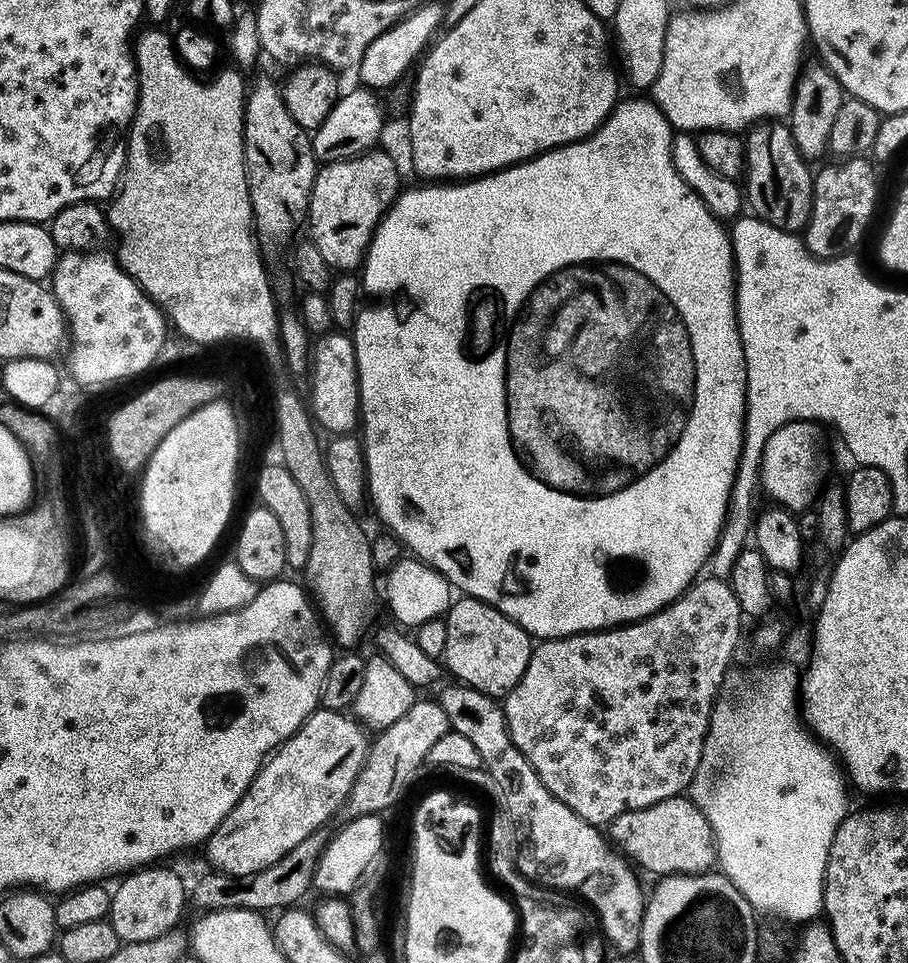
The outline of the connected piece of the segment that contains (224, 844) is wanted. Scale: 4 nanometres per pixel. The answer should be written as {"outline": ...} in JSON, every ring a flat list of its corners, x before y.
{"outline":[[317,707,316,711,308,715,306,722,302,722,299,730,269,755,238,806,226,814,218,830,214,830,212,837,207,840,208,860,212,863,209,865,215,871,231,876,258,874,258,870,274,866,274,862,290,854,298,842,325,827,329,823,327,820,339,813,344,799,350,794,350,786,354,786,354,778,358,778,366,762,370,745,370,736,367,734,365,725,351,715]]}

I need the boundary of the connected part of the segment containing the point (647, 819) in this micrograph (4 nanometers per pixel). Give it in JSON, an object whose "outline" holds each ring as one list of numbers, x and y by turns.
{"outline":[[684,794,654,802,654,806,642,806,642,810,618,814,607,825,606,836,637,869,645,868,656,878,707,872,717,863,716,839,710,822,706,822,706,814]]}

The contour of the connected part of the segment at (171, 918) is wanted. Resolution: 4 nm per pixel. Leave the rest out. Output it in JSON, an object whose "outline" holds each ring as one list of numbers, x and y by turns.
{"outline":[[145,866,127,873,117,888,111,889,112,901,108,911,108,923,114,926,120,941,126,944,150,942,162,934,173,931,186,908,186,884,172,868]]}

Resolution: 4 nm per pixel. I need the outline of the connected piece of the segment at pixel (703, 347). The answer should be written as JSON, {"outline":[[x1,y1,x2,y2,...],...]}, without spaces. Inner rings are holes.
{"outline":[[624,98,624,99,621,99,621,100,620,100,620,101,619,101,619,103,617,103,617,105,616,105,616,107,615,107,615,108,613,108,613,109,612,109,612,113,610,113,610,114,609,114,609,115,608,115,608,116,607,116,607,117,606,117,606,118,605,118,605,119,604,119,604,121,603,121,603,122,602,122,602,126,601,126,601,127,600,127,600,128,599,128,599,130,598,130,598,131,597,131,597,132,593,132,593,133,592,133,592,135,591,135,591,136,589,136,589,137,588,137,588,139,587,139,587,140,579,140,579,141,578,141,578,142,574,142,574,143,573,143,573,144,564,144,564,145,563,145,563,146,562,146,562,147,561,147,561,148,554,148,554,149,552,149,552,151,550,151,550,152,544,152,544,153,543,153,543,154,542,154,542,155,540,155,540,156,535,156,535,157,534,157,534,158,533,158,533,160,525,160,525,161,524,161,524,163,523,163,523,164,514,164,514,165,512,165,512,167,511,167,511,168,503,168,503,169,502,169,502,171,501,171,501,172,491,172,491,174,489,174,489,176,478,176,478,177,476,177,476,179,475,179,475,180,465,180,465,181,463,181,463,182,424,182,424,183,421,183,421,184,420,184,420,185,419,185,419,186,420,186,420,187,421,187,421,188,408,188,408,187,405,187,405,188,404,188,404,189,403,189,403,191,401,191,401,193,400,193,400,195,399,195,399,196,397,196,397,198,396,198,396,201,395,201,395,202,393,202,393,203,392,203,392,205,391,205,391,206,390,206,390,207,389,207,389,208,388,208,388,210,387,210,387,212,385,212,385,213,384,213,384,219,383,219,383,220,381,220,381,222,380,222,380,224,379,224,379,226,377,226,377,227,376,227,376,233,374,233,374,234,373,234,373,236,372,236,372,241,371,241,371,242,370,242,370,246,369,246,369,247,368,247,368,253,367,253,367,254,365,254,365,255,364,255,364,262,363,262,363,265,362,265,362,273,363,273,363,272,364,272,364,276,363,276,363,275,362,275,362,288,363,288,363,291,364,291,364,292,365,292,365,293,367,293,367,295,368,295,368,292,369,292,369,294,370,294,370,295,372,295,372,296,385,296,385,300,384,300,384,304,372,304,372,305,370,305,370,306,369,306,369,308,364,308,364,307,361,307,361,308,360,308,360,309,359,309,359,311,357,311,357,313,356,313,356,319,355,319,355,321,354,321,354,323,353,323,353,325,352,325,352,327,351,327,351,329,350,329,350,335,351,335,351,338,352,338,352,341,353,341,353,342,354,342,354,350,355,350,355,351,356,351,356,365,357,365,357,366,358,366,358,386,359,386,359,387,360,387,360,424,361,424,361,425,362,425,362,443,363,443,363,445,364,445,364,465,365,465,365,466,366,466,366,474,367,474,367,475,368,475,368,479,367,479,367,481,366,481,366,496,367,496,367,499,368,499,368,500,369,500,369,501,370,501,370,508,371,508,371,504,372,504,372,508,373,508,373,510,374,510,374,511,376,511,376,516,377,516,377,518,378,518,378,519,380,519,380,520,381,520,381,522,382,522,382,523,384,523,384,524,385,524,385,526,386,526,386,527,388,527,388,528,385,528,385,529,387,529,387,531,388,531,388,532,389,532,389,533,391,533,391,535,393,535,393,536,395,536,395,537,396,537,396,539,397,539,397,540,399,540,399,541,400,541,400,543,401,543,401,545,403,545,403,547,404,547,404,548,405,548,405,549,407,549,407,551,408,551,408,548,409,548,409,550,410,550,410,551,412,551,412,552,409,552,409,553,411,553,411,555,412,555,412,556,413,556,413,557,415,557,415,559,418,559,418,560,420,560,420,561,421,561,421,562,422,562,422,563,424,563,424,564,428,564,428,565,429,565,429,566,431,566,431,568,433,568,433,569,434,569,434,570,438,570,438,571,439,571,439,572,441,572,441,574,442,574,442,575,443,575,443,576,445,576,445,578,447,578,447,580,448,580,448,582,449,582,449,584,451,584,451,585,452,585,452,587,453,587,453,589,456,589,456,590,459,590,459,591,460,591,460,592,461,592,461,593,463,593,463,595,466,595,466,596,473,596,473,597,474,597,474,598,478,598,478,599,479,599,479,600,481,600,481,601,482,601,482,602,486,602,486,603,487,603,487,604,489,604,489,605,490,605,490,606,494,606,494,607,495,607,495,608,497,608,497,610,499,610,499,611,500,611,500,612,501,612,501,613,502,613,502,614,506,614,506,615,507,615,507,616,508,616,508,617,509,617,509,618,511,618,511,619,512,619,512,621,514,621,514,623,515,623,515,624,517,624,517,625,518,625,518,626,522,626,522,630,526,630,526,631,527,631,527,632,528,632,528,634,529,634,529,636,531,636,531,637,533,637,533,638,539,638,539,639,540,639,540,640,557,640,557,638,558,638,558,637,560,637,560,636,577,636,577,634,578,634,578,633,579,633,579,632,603,632,603,631,604,631,604,629,606,629,606,628,615,628,615,627,617,627,617,626,619,626,619,625,622,625,622,624,632,624,632,623,633,623,633,622,635,622,635,620,641,620,641,619,642,619,642,618,646,618,646,617,647,617,647,616,653,616,653,614,654,614,654,613,656,613,656,612,660,612,660,611,661,611,661,610,662,610,662,609,663,609,663,608,664,608,664,607,665,607,665,606,666,606,666,605,667,605,667,604,669,604,669,603,670,603,670,602,674,602,674,601,675,601,675,600,677,600,677,598,678,598,678,597,679,597,679,596,680,596,680,595,682,595,682,594,683,594,683,593,684,593,684,592,685,592,685,591,686,591,686,589,688,589,688,588,689,588,689,586,690,586,690,585,692,585,692,584,693,584,693,583,694,583,694,581,695,581,695,580,696,580,696,579,697,579,697,577,699,577,699,576,700,576,700,575,701,575,701,573,703,573,703,572,704,572,704,571,705,571,705,568,706,568,706,565,707,565,707,564,708,564,708,563,709,563,709,561,711,561,711,558,712,558,712,549,713,549,713,548,715,548,715,547,716,547,716,539,717,539,717,538,719,538,719,536,720,536,720,531,721,531,721,530,722,530,722,526,723,526,723,525,724,525,724,515,725,515,725,514,727,514,727,513,728,513,728,499,729,499,729,498,730,498,730,490,731,490,731,489,732,489,732,483,733,483,733,482,734,482,734,478,735,478,735,477,736,477,736,467,737,467,737,466,738,466,738,458,739,458,739,457,740,457,740,451,741,451,741,450,742,450,742,438,743,438,743,437,744,437,744,399,745,399,745,398,746,398,746,370,745,370,745,369,744,369,744,355,743,355,743,354,742,354,742,342,741,342,741,341,740,341,740,335,739,335,739,334,738,334,738,326,737,326,737,325,736,325,736,290,735,290,735,287,734,287,734,261,733,261,733,259,732,259,732,242,731,242,731,239,730,239,730,236,729,236,729,233,728,233,728,232,727,232,727,231,726,231,726,228,725,228,725,225,724,225,724,224,723,224,723,223,721,223,721,221,719,221,719,220,717,220,717,219,716,219,716,217,715,217,715,216,713,216,713,215,712,215,712,212,711,212,711,210,710,210,710,209,709,209,709,208,707,208,707,206,706,206,706,205,705,205,705,204,704,204,704,203,703,203,703,202,702,202,702,201,700,201,700,199,699,199,699,198,698,198,698,194,694,194,694,193,693,193,693,192,692,192,692,191,691,191,691,190,690,190,690,186,686,186,686,182,682,182,682,178,681,178,681,177,680,177,680,175,679,175,679,174,678,174,678,170,674,170,674,162,673,162,673,161,672,161,672,138,673,138,673,135,674,135,674,129,673,129,673,127,672,127,672,126,671,126,671,124,669,124,669,123,668,123,668,120,667,120,667,118,666,118,666,117,665,117,665,116,664,116,664,114,663,114,663,112,662,112,662,111,661,111,661,109,659,109,659,107,658,107,658,105,656,105,656,104,655,104,655,103,653,103,653,101,652,101,652,100,651,100,651,99,648,99,648,98,645,98,645,100,627,100,627,98],[619,556,644,556,644,557,642,557,642,558,641,558,641,560,640,560,640,564,641,564,641,566,642,566,642,567,644,567,644,573,642,573,642,574,641,574,641,576,640,576,640,581,638,581,638,582,637,582,637,584,636,584,636,585,634,585,634,586,633,586,633,588,615,588,615,586,614,586,614,585,612,585,612,580,611,580,611,578,610,578,610,577,608,577,608,567,610,567,610,566,611,566,611,564,612,564,612,560,616,560,616,559,618,559,618,558,619,558]]}

